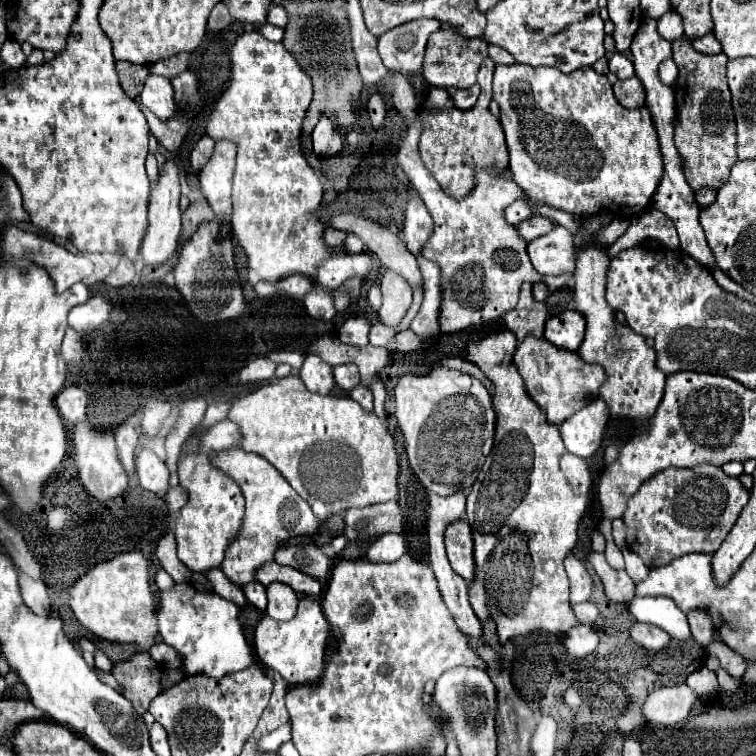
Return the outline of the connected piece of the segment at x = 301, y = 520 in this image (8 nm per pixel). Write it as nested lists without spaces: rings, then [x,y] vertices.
[[[226,449],[226,451],[218,451],[218,453],[212,453],[210,455],[212,459],[212,465],[220,471],[224,471],[226,475],[230,475],[238,487],[242,489],[242,495],[246,499],[246,515],[244,515],[244,521],[242,521],[242,527],[236,535],[236,539],[228,545],[226,549],[226,557],[224,557],[224,563],[222,563],[222,571],[226,573],[226,577],[236,583],[236,585],[246,585],[250,581],[254,581],[254,571],[272,561],[272,555],[274,551],[284,543],[288,541],[290,537],[298,537],[298,535],[312,535],[318,531],[318,521],[310,509],[310,505],[290,487],[290,483],[282,477],[282,473],[264,457],[260,457],[258,453],[246,453],[242,449]]]

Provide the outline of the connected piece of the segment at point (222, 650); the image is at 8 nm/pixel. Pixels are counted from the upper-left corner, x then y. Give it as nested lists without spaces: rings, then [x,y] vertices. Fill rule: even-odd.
[[[190,583],[174,585],[172,591],[160,595],[160,639],[182,655],[186,675],[208,675],[214,679],[232,675],[254,663],[252,649],[238,621],[238,611],[236,603],[216,593],[198,593]]]

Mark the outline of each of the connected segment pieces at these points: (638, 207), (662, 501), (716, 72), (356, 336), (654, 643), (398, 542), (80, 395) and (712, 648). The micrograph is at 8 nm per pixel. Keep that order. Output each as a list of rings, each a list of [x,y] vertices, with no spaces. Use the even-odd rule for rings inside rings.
[[[522,63],[496,65],[494,101],[500,105],[500,123],[510,153],[512,179],[534,203],[546,203],[576,217],[592,217],[602,209],[610,209],[617,217],[631,218],[648,209],[664,171],[656,129],[646,107],[632,111],[616,101],[606,75],[596,73],[592,67],[580,67],[564,75],[552,67],[530,67]]]
[[[700,463],[694,469],[664,469],[652,479],[644,481],[640,489],[628,499],[628,509],[624,511],[624,523],[626,523],[626,545],[630,551],[634,551],[642,561],[654,569],[660,565],[668,565],[674,559],[688,555],[688,553],[714,553],[726,535],[730,533],[732,525],[736,523],[742,507],[748,503],[750,493],[736,477],[728,477],[720,467],[710,463]]]
[[[686,37],[672,41],[672,51],[672,58],[678,65],[678,81],[674,85],[678,127],[674,141],[684,161],[682,171],[690,187],[720,189],[726,183],[732,165],[738,161],[736,121],[732,113],[728,81],[724,75],[728,57],[724,53],[718,55],[698,53]]]
[[[348,317],[342,323],[342,327],[338,331],[338,337],[340,337],[342,343],[364,347],[364,345],[368,345],[370,327],[372,327],[372,321],[368,317]]]
[[[634,623],[630,627],[630,637],[650,651],[660,651],[670,643],[670,635],[658,627],[646,625],[646,623]]]
[[[384,533],[380,535],[368,549],[368,561],[376,563],[394,563],[404,555],[404,539],[398,533]]]
[[[64,387],[60,391],[60,395],[56,397],[56,407],[60,411],[60,415],[68,421],[68,423],[78,423],[86,419],[86,405],[88,405],[88,397],[86,393],[76,387]]]
[[[710,643],[706,647],[706,651],[710,655],[716,655],[720,659],[720,663],[722,663],[722,669],[726,669],[730,675],[734,675],[734,677],[742,677],[744,675],[746,661],[736,651],[732,651],[728,645],[724,645],[724,643]]]

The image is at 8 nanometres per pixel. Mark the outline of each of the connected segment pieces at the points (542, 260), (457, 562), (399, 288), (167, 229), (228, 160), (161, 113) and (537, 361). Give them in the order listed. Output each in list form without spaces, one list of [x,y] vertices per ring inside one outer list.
[[[556,227],[552,229],[548,235],[542,235],[542,237],[536,237],[534,241],[528,243],[528,257],[534,265],[534,269],[542,275],[560,275],[560,273],[566,273],[566,271],[574,271],[574,235],[564,229],[564,227]]]
[[[458,519],[446,527],[444,545],[452,569],[470,583],[472,581],[472,531],[466,519]]]
[[[384,271],[380,287],[384,303],[378,311],[378,317],[386,325],[398,325],[412,303],[412,287],[408,287],[408,281],[394,271]]]
[[[174,159],[166,161],[160,169],[158,181],[150,193],[150,205],[148,205],[148,233],[142,241],[142,259],[146,265],[160,265],[166,259],[170,259],[178,247],[178,233],[180,233],[180,171]]]
[[[228,141],[216,143],[212,159],[204,165],[200,171],[200,185],[202,191],[214,209],[218,217],[230,217],[232,215],[232,173],[236,167],[236,147]]]
[[[148,75],[144,89],[140,93],[140,101],[160,119],[170,119],[176,113],[176,105],[172,99],[172,85],[170,79],[166,77]]]
[[[526,337],[514,353],[514,363],[526,383],[528,395],[546,411],[548,423],[552,425],[560,425],[564,419],[568,419],[572,413],[584,407],[584,403],[594,401],[598,397],[600,385],[604,383],[602,367],[584,363],[580,361],[578,353],[558,349],[546,339]]]

